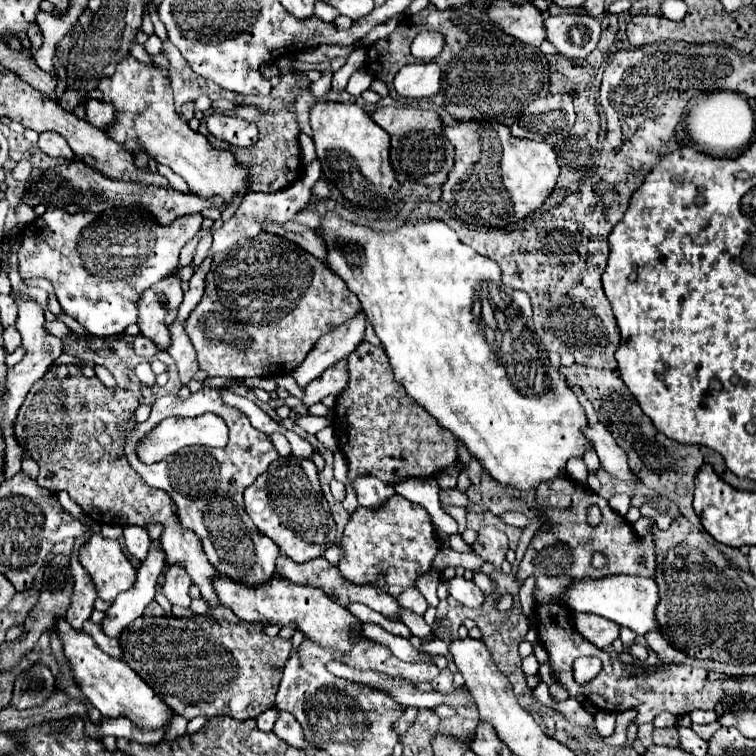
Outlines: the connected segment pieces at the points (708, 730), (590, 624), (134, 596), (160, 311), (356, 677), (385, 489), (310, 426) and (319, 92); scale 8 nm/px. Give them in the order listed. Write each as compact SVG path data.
M712 722L712 724L706 724L706 726L692 724L690 728L692 728L696 734L700 734L700 738L702 738L702 740L710 740L710 738L712 738L712 734L720 728L720 724L718 724L718 722Z
M572 614L576 630L598 648L610 646L620 636L620 626L596 614Z
M152 542L146 560L138 568L136 584L112 602L106 610L106 616L100 626L104 626L104 634L110 638L118 638L124 632L124 626L130 626L136 618L144 614L144 608L154 600L156 594L156 578L162 574L166 566L166 556L158 542Z
M174 274L172 278L166 278L162 282L156 282L152 288L148 288L140 302L138 302L138 326L140 332L150 338L152 342L156 342L156 346L160 346L160 352L168 350L168 342L170 342L170 334L168 334L168 326L164 322L166 312L168 312L168 302L164 298L164 290L182 290L180 288L180 280L178 274Z
M328 662L328 670L334 676L360 682L366 686L376 686L376 690L388 690L396 702L400 702L404 708L436 708L438 704L474 704L470 696L454 696L454 694L438 694L430 682L418 682L410 684L404 682L404 678L388 678L388 674L376 674L376 670L356 670L352 666L344 666L342 662Z
M370 474L356 478L356 482L352 482L350 486L356 492L360 506L378 506L386 498L390 498L390 492L392 492L390 484L386 484L378 478L372 478Z
M308 414L308 416L296 416L296 424L298 424L302 430L306 430L308 434L316 434L316 432L322 430L322 428L334 426L334 420L330 420L330 418L326 418L326 416L312 416L312 414Z
M324 70L320 80L312 82L312 86L310 86L310 94L312 94L314 98L324 98L324 95L331 89L332 74L332 70Z

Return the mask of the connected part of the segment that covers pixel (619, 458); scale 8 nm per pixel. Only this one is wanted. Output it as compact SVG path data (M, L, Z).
M568 382L568 386L576 392L580 404L584 406L586 414L588 414L588 430L584 432L592 442L594 442L594 448L596 448L596 454L600 458L600 464L602 468L612 474L614 478L618 480L636 480L636 476L630 472L628 468L628 462L626 462L626 454L624 450L616 444L616 440L612 438L612 434L606 430L606 426L596 418L596 412L592 408L592 404L588 402L588 398L584 398L582 390L576 388L574 384Z

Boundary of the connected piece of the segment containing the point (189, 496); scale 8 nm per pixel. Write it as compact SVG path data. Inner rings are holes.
M202 388L200 392L192 394L188 400L180 400L176 396L158 398L152 404L150 418L142 424L136 424L132 434L128 434L126 442L126 458L130 466L146 480L146 484L164 490L178 508L180 524L186 530L192 530L204 546L204 552L210 564L226 578L246 586L262 586L268 584L274 576L274 564L280 556L278 546L256 526L252 526L246 510L242 492L278 458L272 442L264 432L258 432L250 420L236 408L226 406L220 400L216 388ZM175 412L175 413L172 413ZM206 412L214 412L224 418L230 428L230 440L224 448L202 448L190 446L184 448L156 464L144 464L138 460L136 446L142 438L146 437L160 420L168 417L195 417Z

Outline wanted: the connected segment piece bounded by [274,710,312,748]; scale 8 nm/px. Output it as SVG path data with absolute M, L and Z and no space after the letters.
M278 710L278 720L276 720L276 726L274 726L274 734L294 748L312 748L312 744L304 740L302 728L296 722L296 718L292 718L292 714L284 714L282 710Z

